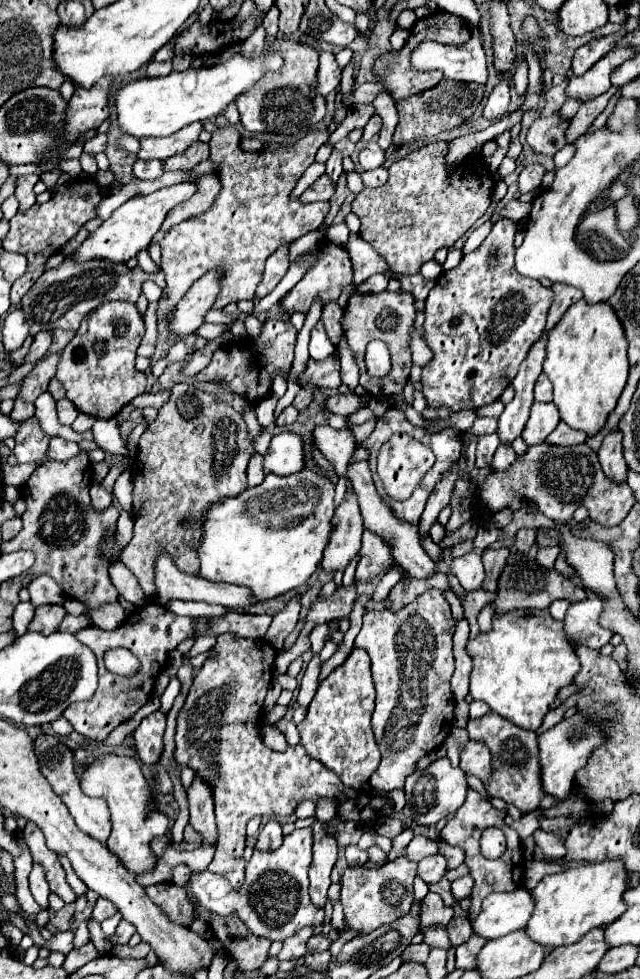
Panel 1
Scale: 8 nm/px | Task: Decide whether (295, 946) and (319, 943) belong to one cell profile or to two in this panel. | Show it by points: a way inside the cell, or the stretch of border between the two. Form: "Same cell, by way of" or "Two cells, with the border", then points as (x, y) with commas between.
Two cells, with the border (306, 953), (307, 942), (309, 941), (309, 938), (311, 938), (311, 936), (313, 935)

